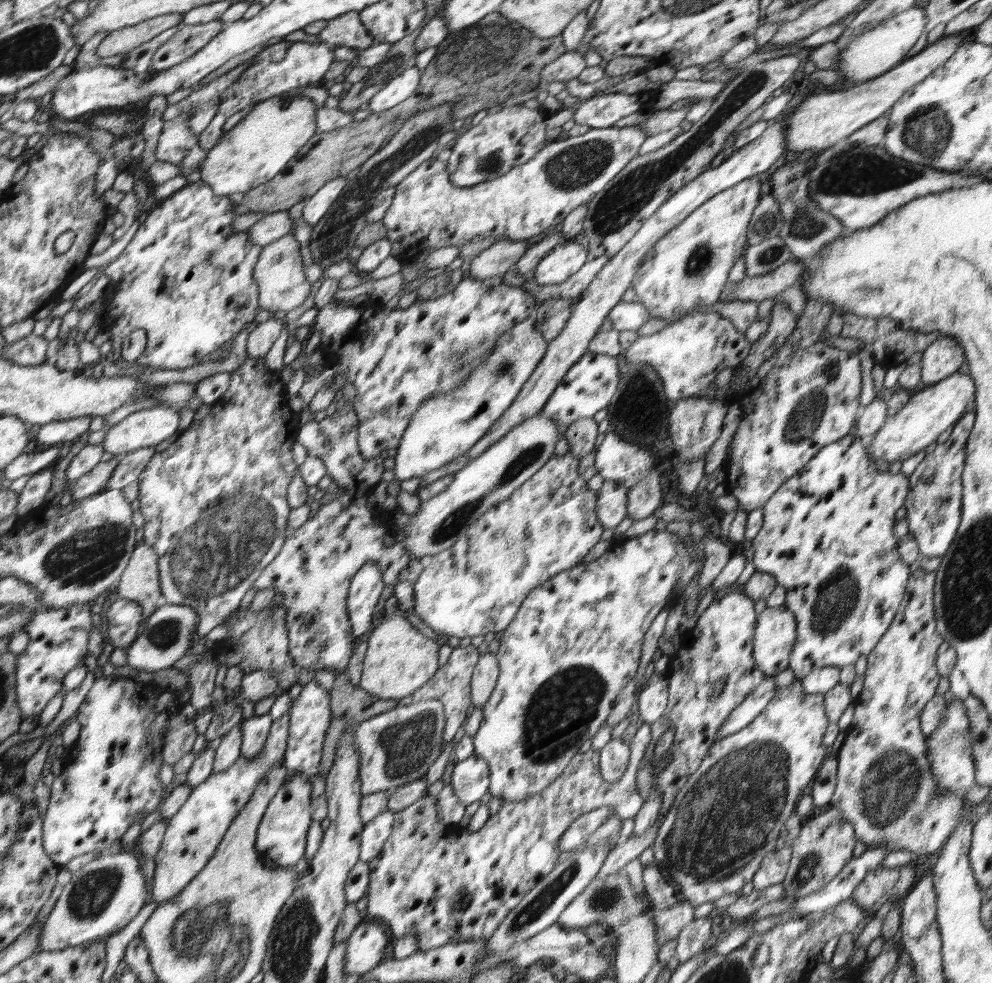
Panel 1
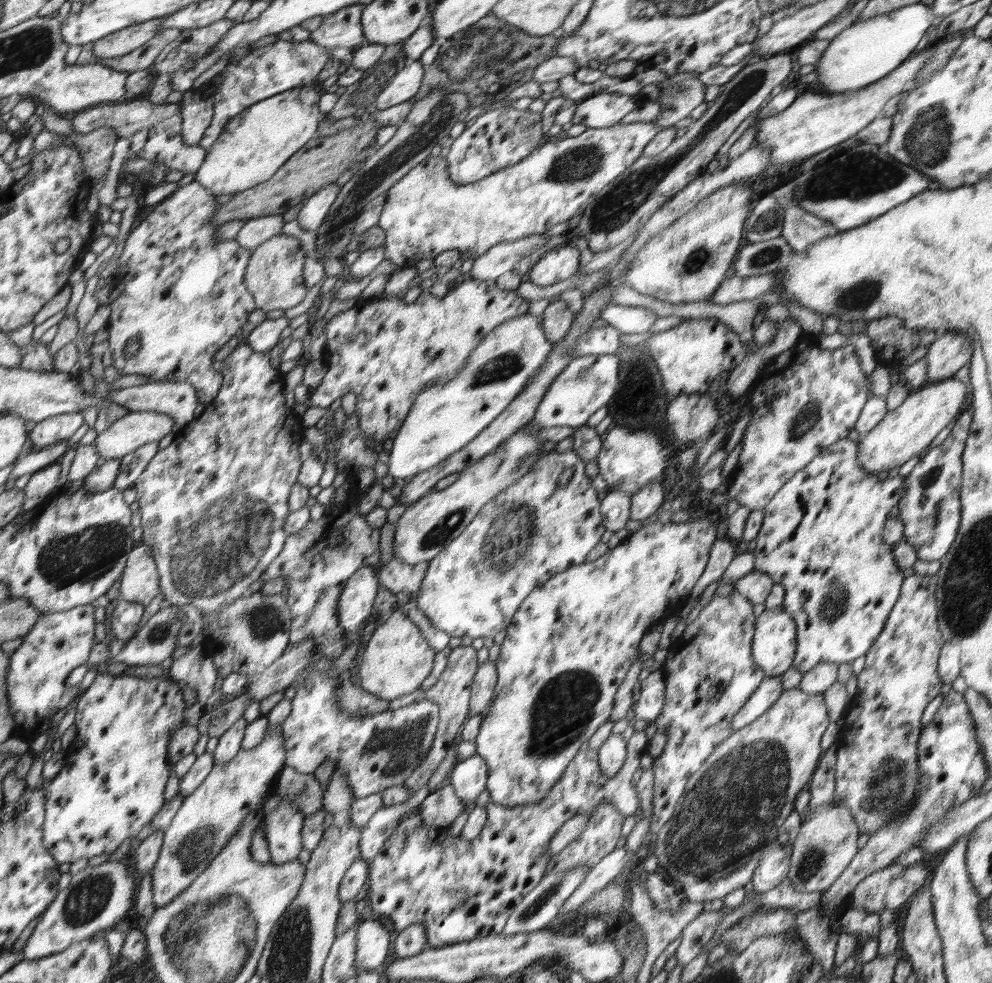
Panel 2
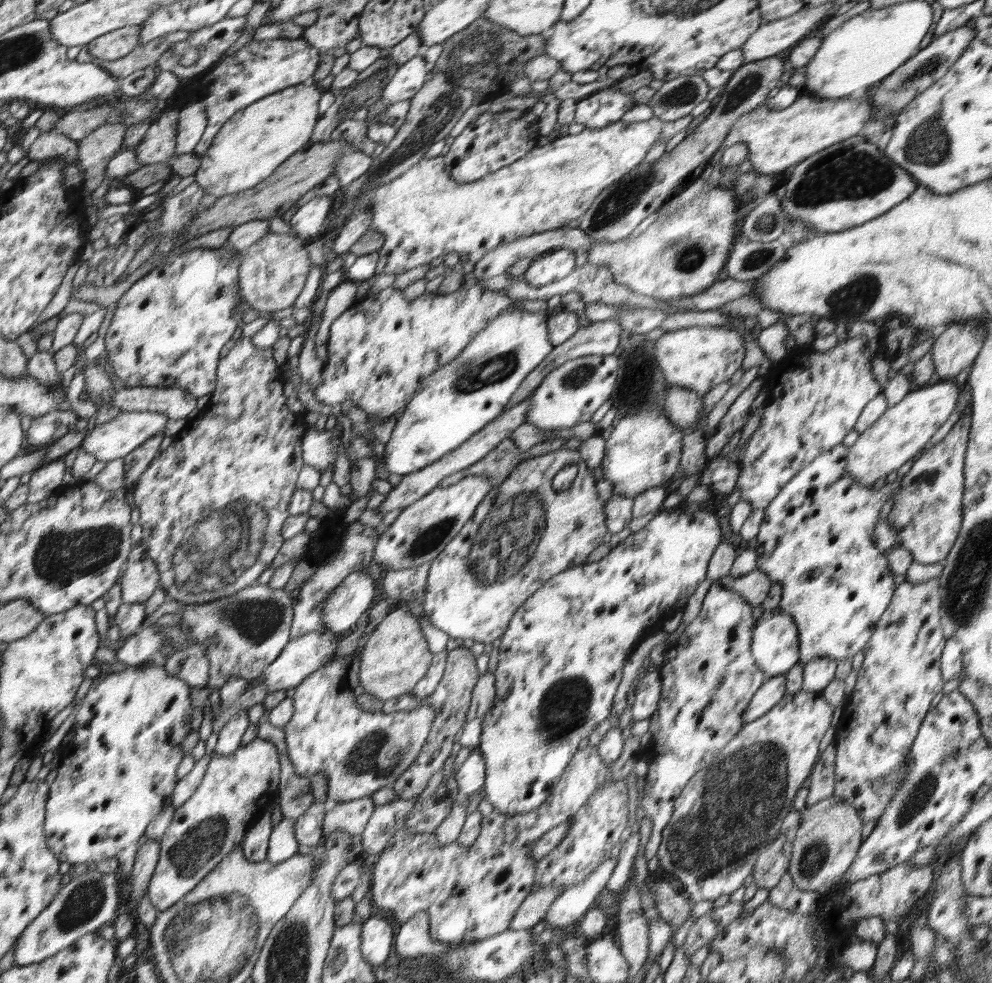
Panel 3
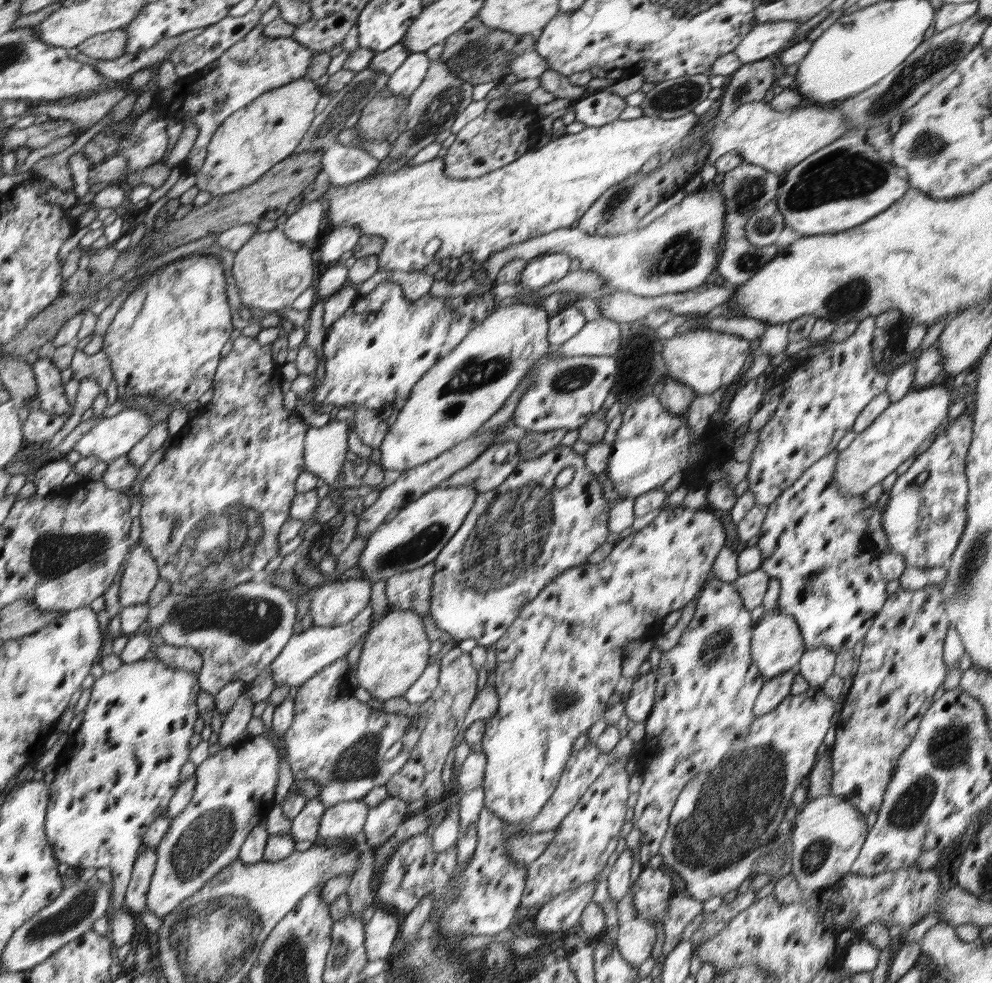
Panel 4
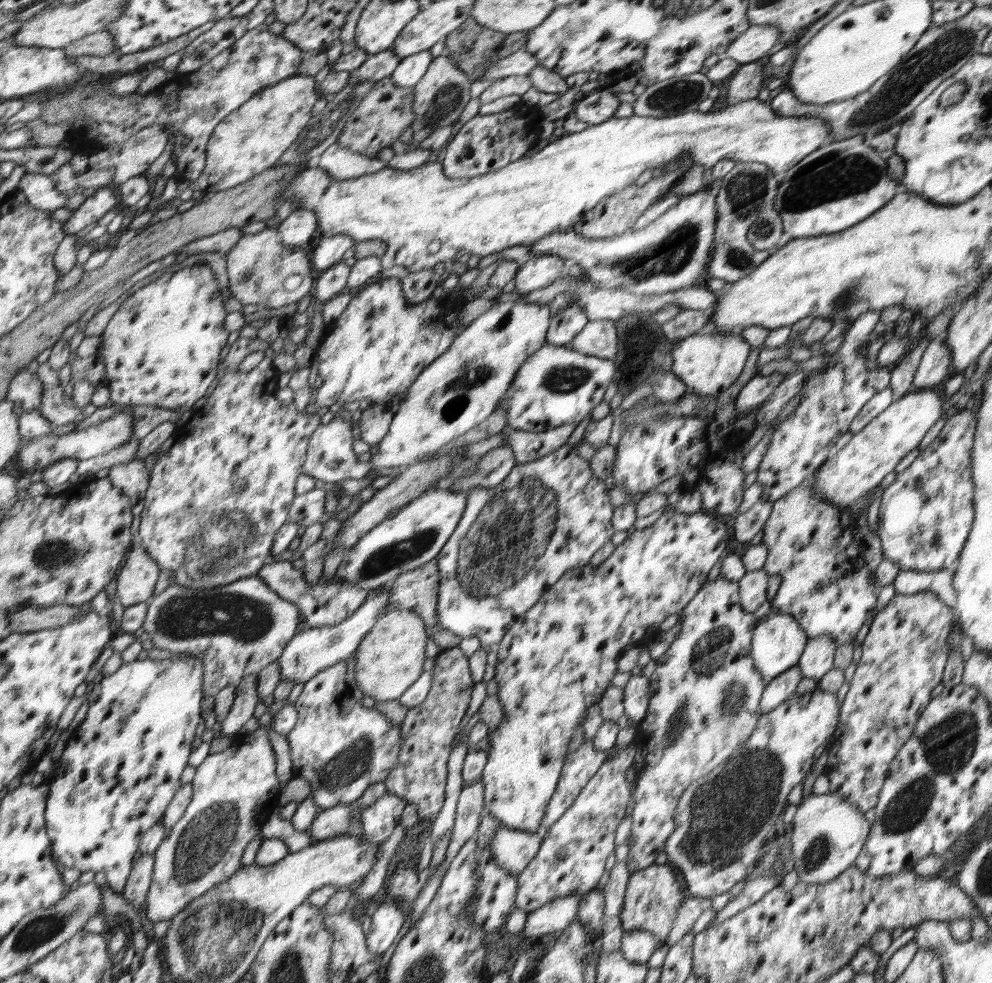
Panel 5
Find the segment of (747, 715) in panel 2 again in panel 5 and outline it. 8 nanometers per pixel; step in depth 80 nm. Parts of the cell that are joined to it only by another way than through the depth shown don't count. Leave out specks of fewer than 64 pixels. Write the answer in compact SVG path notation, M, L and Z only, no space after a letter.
M799 664L773 678L764 689L760 701L760 712L766 714L795 694L798 683L803 679Z

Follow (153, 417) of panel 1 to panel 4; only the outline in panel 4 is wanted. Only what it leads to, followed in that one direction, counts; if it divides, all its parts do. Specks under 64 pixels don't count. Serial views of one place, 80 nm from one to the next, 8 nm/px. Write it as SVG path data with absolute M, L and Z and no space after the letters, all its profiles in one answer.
M124 409L115 416L103 417L73 444L72 450L110 462L128 455L155 426L150 416L138 409Z

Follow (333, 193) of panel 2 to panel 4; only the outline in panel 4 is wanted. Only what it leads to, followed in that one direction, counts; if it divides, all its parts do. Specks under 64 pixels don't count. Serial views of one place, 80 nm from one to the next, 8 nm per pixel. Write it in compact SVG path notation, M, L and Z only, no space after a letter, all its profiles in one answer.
M321 200L311 201L295 209L281 227L294 242L314 243L324 234L327 204Z

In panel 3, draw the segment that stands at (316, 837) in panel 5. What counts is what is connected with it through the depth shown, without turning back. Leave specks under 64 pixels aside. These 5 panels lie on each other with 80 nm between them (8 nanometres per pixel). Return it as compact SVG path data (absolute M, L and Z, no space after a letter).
M371 796L341 802L331 809L326 809L322 827L323 836L330 836L335 832L362 834L374 809L375 804L371 801Z

